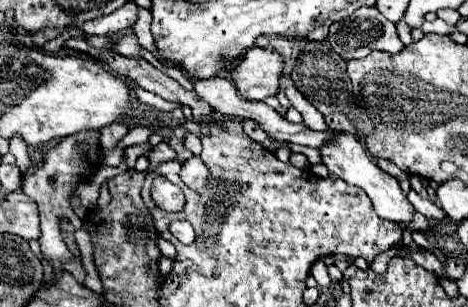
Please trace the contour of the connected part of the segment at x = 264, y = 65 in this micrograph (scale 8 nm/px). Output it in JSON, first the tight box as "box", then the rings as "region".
{"box":[232,48,284,100],"region":[[[250,48],[232,72],[232,82],[248,100],[264,100],[276,96],[280,78],[284,74],[284,60],[270,48]]]}

